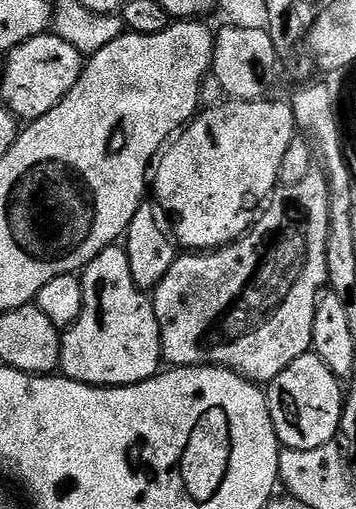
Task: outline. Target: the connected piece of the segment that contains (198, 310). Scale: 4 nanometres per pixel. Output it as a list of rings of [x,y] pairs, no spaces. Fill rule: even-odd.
[[[313,169],[307,174],[305,181],[297,181],[297,185],[292,187],[276,186],[265,210],[256,218],[251,230],[236,239],[234,243],[206,253],[180,254],[169,269],[169,273],[165,273],[165,277],[157,284],[153,292],[164,360],[171,367],[228,367],[231,371],[236,371],[242,379],[249,379],[256,385],[269,384],[281,373],[285,373],[285,369],[289,369],[289,365],[293,365],[293,361],[297,361],[297,357],[306,355],[312,350],[311,338],[313,337],[315,306],[319,304],[321,292],[327,287],[325,245],[328,237],[329,185],[327,176],[323,174],[322,170]]]

